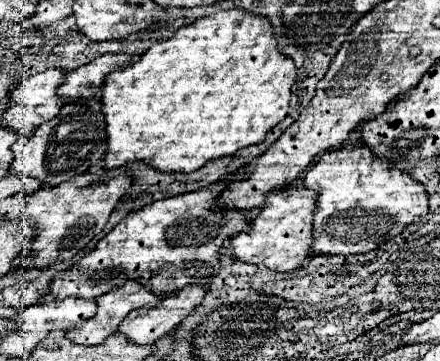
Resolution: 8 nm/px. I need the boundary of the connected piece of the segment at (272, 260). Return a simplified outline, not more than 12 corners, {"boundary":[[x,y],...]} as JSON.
{"boundary":[[269,191],[233,259],[293,271],[311,253],[315,191]]}

